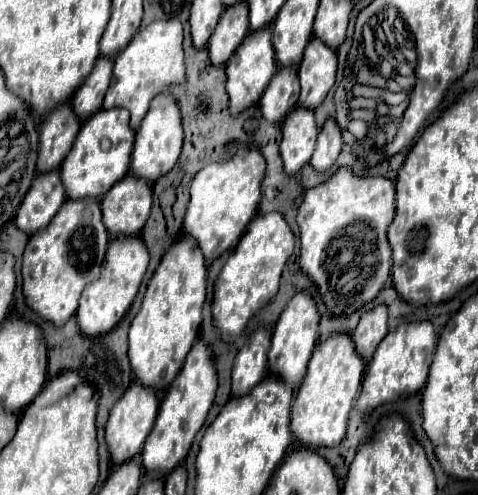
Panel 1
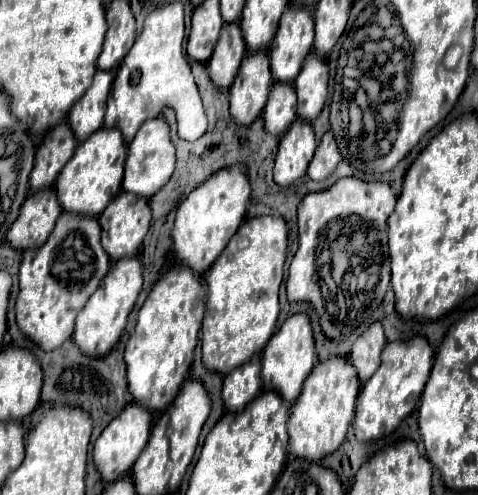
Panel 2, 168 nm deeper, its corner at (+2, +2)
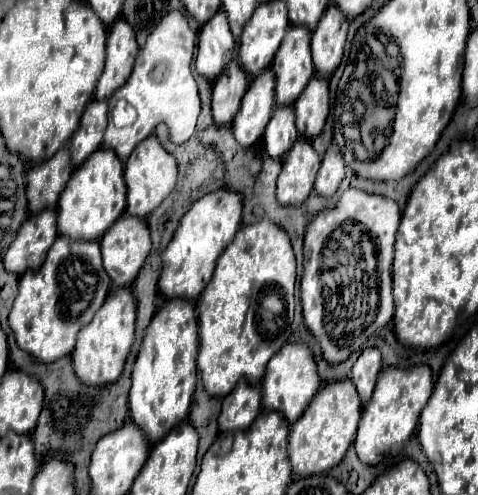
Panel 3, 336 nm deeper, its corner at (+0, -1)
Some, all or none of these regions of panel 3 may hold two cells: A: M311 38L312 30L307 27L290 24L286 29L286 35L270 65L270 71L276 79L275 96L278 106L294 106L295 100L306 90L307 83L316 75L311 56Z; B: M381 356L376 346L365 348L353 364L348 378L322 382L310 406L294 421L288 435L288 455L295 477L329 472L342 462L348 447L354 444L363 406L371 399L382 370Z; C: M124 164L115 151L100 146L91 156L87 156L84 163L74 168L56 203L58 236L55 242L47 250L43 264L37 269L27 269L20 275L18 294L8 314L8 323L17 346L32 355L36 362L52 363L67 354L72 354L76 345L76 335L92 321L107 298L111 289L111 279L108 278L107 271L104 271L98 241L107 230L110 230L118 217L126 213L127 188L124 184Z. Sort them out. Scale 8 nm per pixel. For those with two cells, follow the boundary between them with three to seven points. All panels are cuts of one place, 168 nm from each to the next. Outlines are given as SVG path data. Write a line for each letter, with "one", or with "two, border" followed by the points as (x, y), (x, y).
A: one
B: two, border (348, 378), (354, 385), (358, 397), (363, 404)
C: two, border (58, 234), (62, 233), (73, 240), (95, 240), (97, 242)

